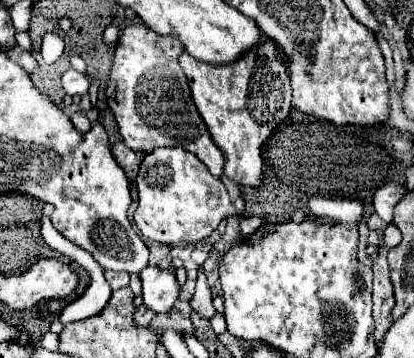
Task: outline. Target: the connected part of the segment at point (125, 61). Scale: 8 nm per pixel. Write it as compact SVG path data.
M145 24L127 26L121 32L121 38L117 42L117 48L115 48L115 64L113 64L111 80L107 86L107 102L115 114L119 134L123 136L125 144L131 150L151 152L159 146L179 146L187 152L193 152L209 168L209 172L219 178L223 174L225 160L223 160L219 148L213 144L195 104L191 100L187 78L179 66L179 56L183 50L185 48L181 48L181 42L175 36L159 36L151 28L147 28Z

